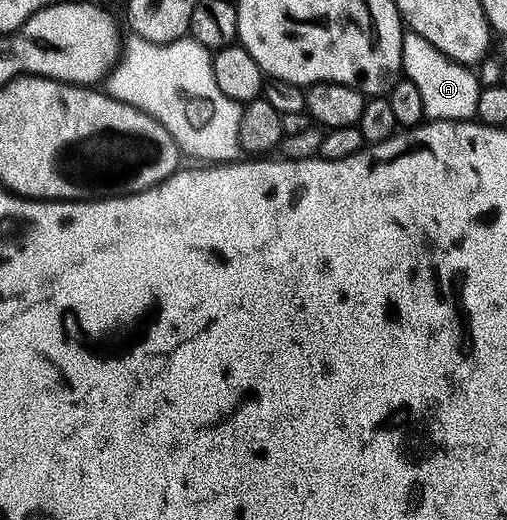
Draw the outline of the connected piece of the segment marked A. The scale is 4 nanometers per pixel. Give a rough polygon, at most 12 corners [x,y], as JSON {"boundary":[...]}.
{"boundary":[[406,31],[401,70],[429,120],[473,120],[482,86],[470,65]]}

